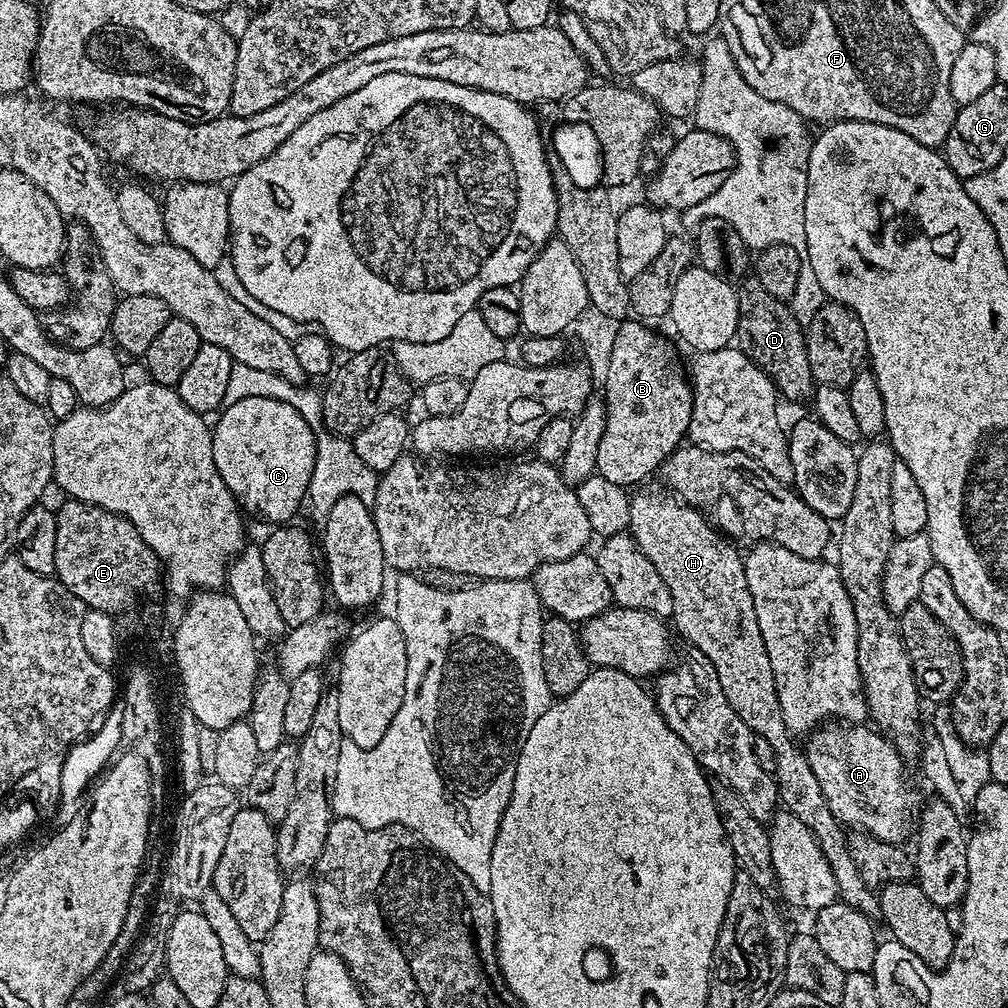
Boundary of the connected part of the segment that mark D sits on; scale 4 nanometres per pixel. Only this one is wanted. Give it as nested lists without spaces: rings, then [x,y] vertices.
[[[754,278],[739,285],[738,326],[736,334],[739,347],[776,383],[777,393],[788,400],[811,401],[814,381],[810,358],[806,354],[806,332],[802,321],[792,313],[785,301],[774,298]]]

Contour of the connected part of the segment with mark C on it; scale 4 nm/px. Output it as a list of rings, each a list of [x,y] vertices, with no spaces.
[[[246,397],[242,401],[225,407],[219,413],[220,421],[214,424],[212,433],[212,449],[214,450],[214,466],[218,466],[218,474],[222,474],[222,482],[226,482],[226,486],[232,491],[232,497],[236,499],[236,503],[240,505],[245,513],[253,512],[256,516],[261,516],[264,520],[269,520],[269,525],[284,526],[289,523],[288,520],[300,508],[300,503],[305,503],[308,495],[308,487],[310,486],[311,474],[314,472],[315,452],[316,452],[316,435],[312,432],[312,428],[307,424],[306,418],[302,418],[302,414],[278,398],[270,397]]]

